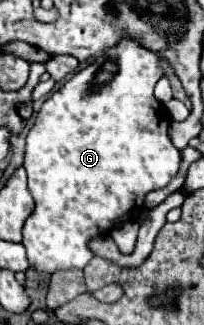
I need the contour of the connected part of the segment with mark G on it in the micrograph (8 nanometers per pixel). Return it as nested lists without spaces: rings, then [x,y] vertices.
[[[123,35],[115,47],[53,91],[39,109],[35,125],[27,133],[23,163],[29,175],[29,191],[35,199],[35,211],[23,227],[23,245],[31,267],[39,273],[53,275],[61,269],[83,269],[93,259],[87,243],[101,235],[99,225],[115,227],[125,221],[137,221],[145,195],[165,187],[175,177],[181,155],[167,133],[171,117],[153,97],[153,87],[163,75],[159,53],[145,49],[131,35]]]

